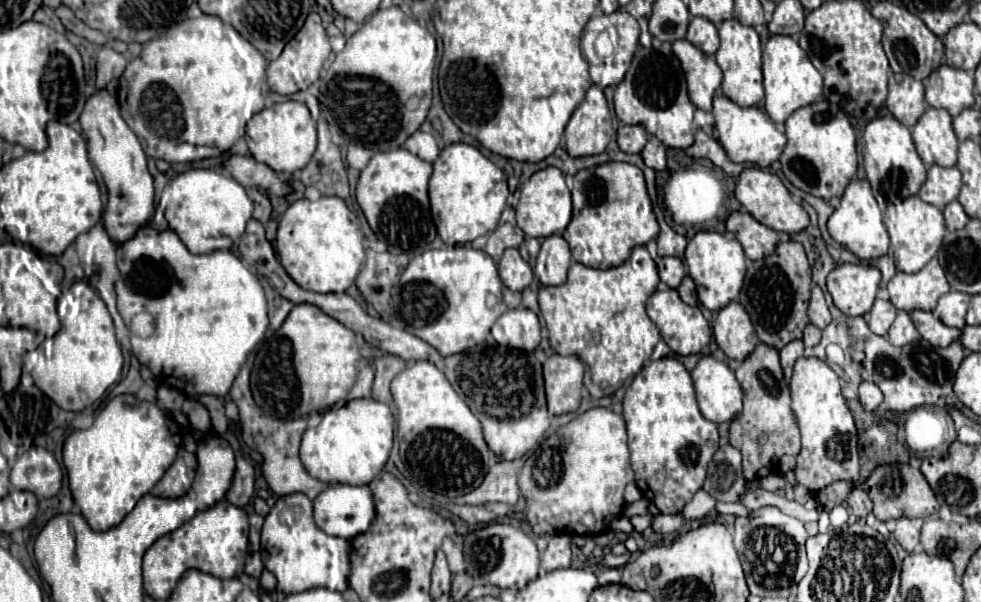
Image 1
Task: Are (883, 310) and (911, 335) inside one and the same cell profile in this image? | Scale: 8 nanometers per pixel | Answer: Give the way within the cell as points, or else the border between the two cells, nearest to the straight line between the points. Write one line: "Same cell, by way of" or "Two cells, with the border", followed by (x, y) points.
Two cells, with the border (887, 336), (888, 331), (892, 326), (892, 323), (894, 323), (896, 317), (898, 316), (899, 310)

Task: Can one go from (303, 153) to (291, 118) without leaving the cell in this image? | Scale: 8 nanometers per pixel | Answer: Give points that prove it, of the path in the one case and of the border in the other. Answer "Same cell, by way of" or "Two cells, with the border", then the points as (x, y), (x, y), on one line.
Same cell, by way of (304, 152), (297, 141)

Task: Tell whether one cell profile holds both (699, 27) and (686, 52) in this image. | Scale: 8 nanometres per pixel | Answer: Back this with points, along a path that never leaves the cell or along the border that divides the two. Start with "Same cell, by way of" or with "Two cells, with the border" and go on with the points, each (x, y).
Two cells, with the border (686, 38), (690, 43), (692, 43), (692, 45), (698, 47), (700, 51), (704, 51), (705, 54), (711, 56), (715, 56)

